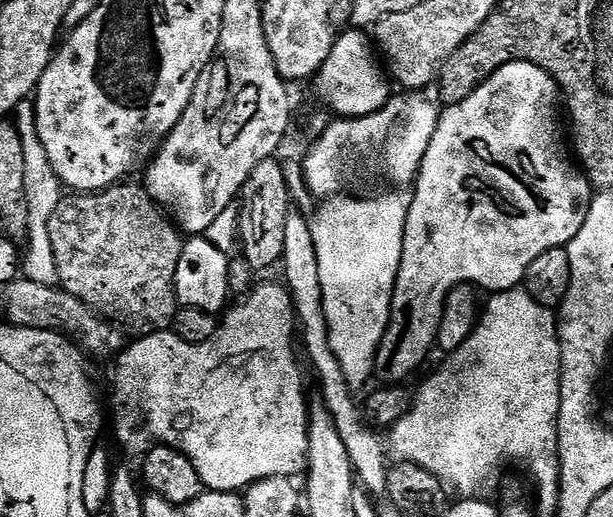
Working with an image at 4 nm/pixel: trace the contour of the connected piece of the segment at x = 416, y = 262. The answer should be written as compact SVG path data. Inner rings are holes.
M514 61L513 63L507 63L502 65L502 69L498 69L490 76L489 79L484 82L478 89L474 89L474 93L470 93L470 97L466 97L466 101L462 101L458 105L453 107L444 107L440 112L440 120L438 125L434 129L434 135L430 137L430 143L426 149L426 157L422 157L422 165L420 166L420 173L416 177L416 182L414 184L414 190L412 191L412 204L408 210L408 216L406 217L406 233L404 234L404 240L402 241L402 265L398 269L398 277L396 278L396 284L394 285L394 293L392 294L392 312L388 318L388 327L384 330L384 339L380 342L380 349L376 352L376 358L374 360L375 370L380 370L380 375L385 379L385 384L396 385L401 381L404 381L411 371L416 371L424 363L424 358L428 355L428 350L432 346L437 346L438 336L442 331L442 324L444 321L445 308L448 306L448 296L452 294L453 291L458 287L465 285L475 285L477 288L485 287L488 293L499 293L501 291L510 291L519 288L524 282L526 273L530 269L530 265L534 265L534 261L538 261L538 257L542 257L542 253L546 253L550 249L555 247L567 248L569 241L575 237L578 233L578 229L582 229L582 221L586 221L586 213L590 209L592 204L592 196L594 194L594 188L588 181L588 176L584 174L583 170L573 160L570 158L568 160L568 155L564 152L564 143L560 140L560 119L556 116L556 95L558 99L558 88L556 82L553 81L552 77L545 73L541 67L534 65L533 63L527 63L526 61Z

